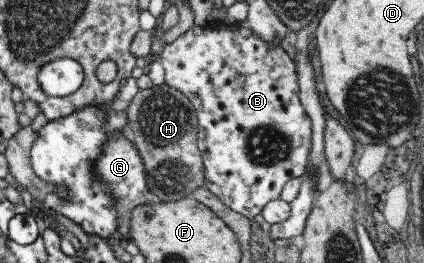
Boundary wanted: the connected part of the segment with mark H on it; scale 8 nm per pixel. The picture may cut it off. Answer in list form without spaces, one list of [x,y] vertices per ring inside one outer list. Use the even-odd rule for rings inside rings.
[[[165,83],[139,89],[126,108],[128,137],[143,163],[147,188],[162,202],[191,196],[204,179],[197,148],[197,120],[192,104]]]

